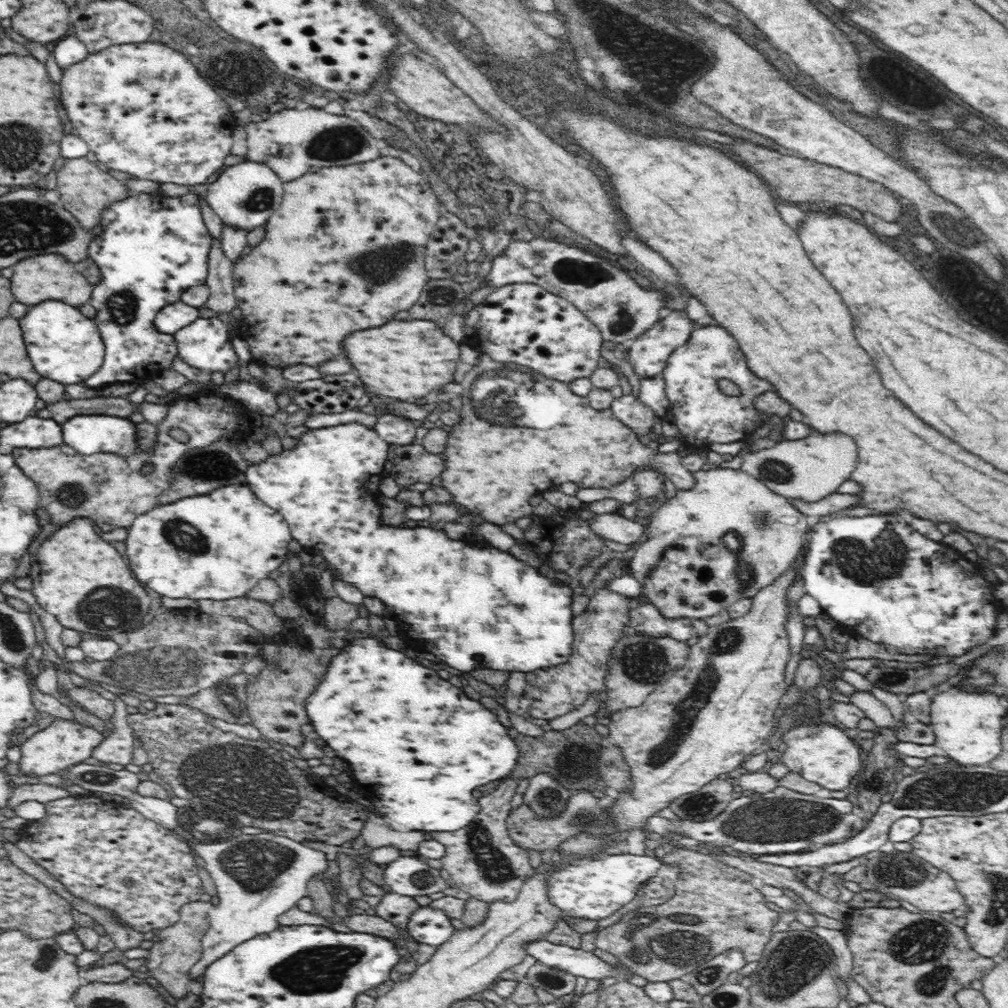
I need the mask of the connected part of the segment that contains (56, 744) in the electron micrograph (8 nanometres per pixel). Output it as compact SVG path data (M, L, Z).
M56 718L47 728L39 730L19 745L21 757L17 764L20 766L20 772L24 776L34 778L34 776L46 776L46 774L65 771L70 766L90 758L94 748L105 739L105 735L106 733L77 721L74 723L70 720Z

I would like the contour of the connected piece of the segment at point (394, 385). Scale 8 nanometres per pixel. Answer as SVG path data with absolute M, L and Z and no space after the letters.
M390 319L381 327L369 328L365 331L356 331L345 340L347 359L352 363L353 370L363 381L368 391L374 392L379 397L396 398L396 401L407 401L408 398L426 398L426 394L452 380L452 374L460 362L458 344L444 336L443 330L431 320L395 320Z

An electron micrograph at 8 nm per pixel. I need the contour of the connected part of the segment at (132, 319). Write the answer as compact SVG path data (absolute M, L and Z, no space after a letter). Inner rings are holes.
M190 192L180 197L168 197L161 193L132 193L128 198L108 206L101 219L102 224L99 225L104 230L88 248L89 257L101 272L99 281L93 285L89 303L98 312L94 319L102 335L105 356L98 372L83 383L94 389L118 382L144 384L170 368L177 354L176 338L158 332L154 326L155 316L164 306L180 301L180 296L188 288L206 284L213 238L205 226L200 201Z

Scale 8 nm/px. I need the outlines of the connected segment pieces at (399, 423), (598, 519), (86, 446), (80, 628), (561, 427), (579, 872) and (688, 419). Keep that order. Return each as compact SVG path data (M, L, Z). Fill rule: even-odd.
M378 413L375 431L391 447L413 445L416 430L411 419L389 413Z
M619 513L593 514L590 524L594 532L605 539L629 546L638 544L645 532L642 522L632 521Z
M74 416L61 425L63 444L83 455L96 452L130 456L138 448L136 426L132 420L116 416Z
M78 517L74 524L68 524L40 544L31 564L29 577L36 602L54 614L62 626L94 638L108 639L118 632L136 630L150 608L146 590L134 578L128 562L96 536L90 520ZM36 568L40 570L38 576Z
M480 353L478 364L464 375L461 385L465 389L462 399L458 402L462 422L451 426L452 430L447 433L448 444L442 452L442 456L446 458L446 468L440 474L441 486L450 492L457 504L482 516L488 522L502 526L514 524L518 518L530 516L532 506L528 500L534 494L538 494L538 490L554 490L564 482L574 482L579 489L588 487L609 489L630 480L635 471L644 465L650 465L650 469L662 473L662 476L672 481L680 491L691 489L696 484L693 474L682 465L682 457L679 453L676 451L660 453L656 449L644 446L638 435L614 417L611 409L600 411L591 408L589 399L574 395L569 383L542 378L542 375L535 374L528 367L496 363L486 353ZM492 424L522 426L522 428L498 428ZM568 440L572 442L570 444L572 450L562 450L562 444L568 444Z
M628 852L606 855L590 860L590 864L570 865L562 868L554 880L550 880L550 900L568 917L600 921L609 918L632 901L641 885L653 878L661 866L659 859Z
M704 326L692 331L690 338L669 356L666 368L660 375L665 380L665 391L670 402L668 418L680 431L684 443L698 448L707 448L711 443L734 443L744 441L747 436L764 424L772 425L768 439L783 441L785 423L778 416L763 414L754 407L754 400L770 384L758 378L744 360L736 340L718 326ZM718 380L730 380L740 388L738 396L726 396L718 387Z

